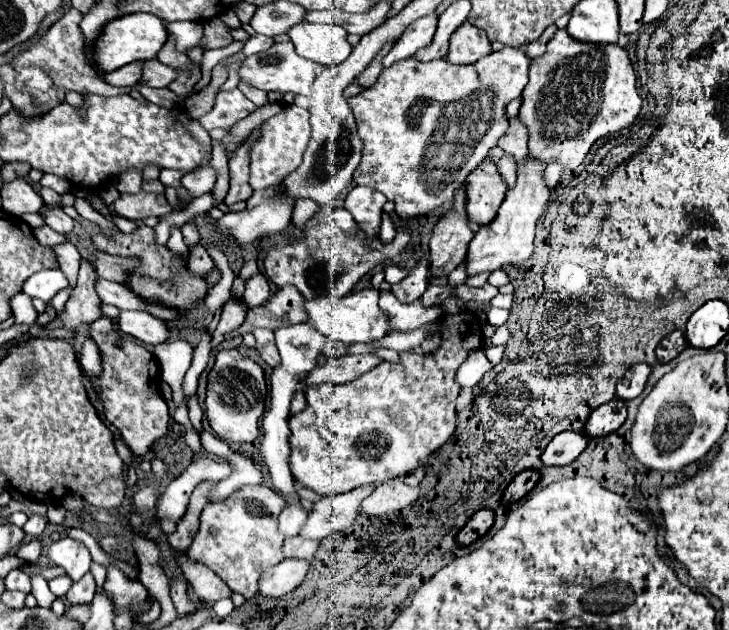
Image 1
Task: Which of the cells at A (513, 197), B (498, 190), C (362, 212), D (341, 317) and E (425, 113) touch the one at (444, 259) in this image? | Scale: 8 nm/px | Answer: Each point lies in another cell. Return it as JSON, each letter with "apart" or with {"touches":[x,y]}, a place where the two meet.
{"A":{"touches":[467,247]},"B":{"touches":[464,202]},"C":"apart","D":"apart","E":{"touches":[454,193]}}

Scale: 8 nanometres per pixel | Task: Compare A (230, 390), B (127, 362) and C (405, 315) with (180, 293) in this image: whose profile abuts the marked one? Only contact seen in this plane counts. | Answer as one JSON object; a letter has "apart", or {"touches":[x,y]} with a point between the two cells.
{"A":"apart","B":"apart","C":"apart"}

